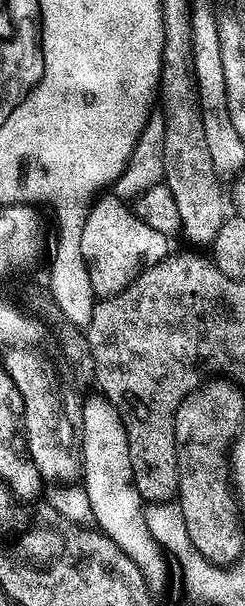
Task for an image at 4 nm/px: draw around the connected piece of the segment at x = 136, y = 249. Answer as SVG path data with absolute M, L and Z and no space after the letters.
M114 193L107 194L96 198L91 204L95 215L87 212L86 216L90 217L91 223L83 221L87 231L81 229L77 244L78 258L83 258L83 267L89 275L89 284L92 285L91 294L95 297L115 295L133 282L148 260L156 254L154 251L158 249L161 238L161 231L150 228L145 221L139 219L124 200Z

